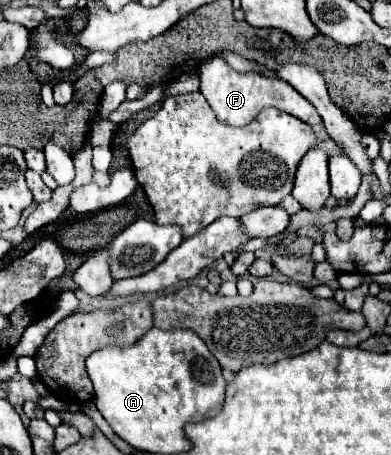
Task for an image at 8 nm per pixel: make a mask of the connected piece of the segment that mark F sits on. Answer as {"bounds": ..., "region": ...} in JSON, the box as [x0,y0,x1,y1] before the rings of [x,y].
{"bounds":[199,58,321,126],"region":[[[207,58],[199,66],[199,78],[201,78],[201,92],[211,104],[213,112],[223,124],[229,126],[245,126],[249,124],[263,108],[279,108],[299,120],[303,120],[309,126],[321,124],[321,118],[317,114],[317,108],[305,100],[293,86],[287,82],[281,82],[279,78],[269,78],[257,72],[237,72],[233,70],[223,58]]]}

